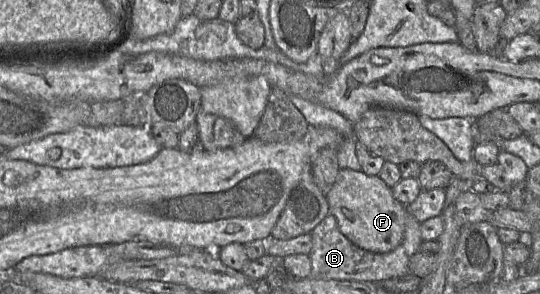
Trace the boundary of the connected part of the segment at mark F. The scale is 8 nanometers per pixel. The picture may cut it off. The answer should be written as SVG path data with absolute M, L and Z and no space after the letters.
M340 169L326 196L329 213L337 219L340 231L355 245L373 253L386 253L402 242L407 207L394 198L392 189L379 176Z

